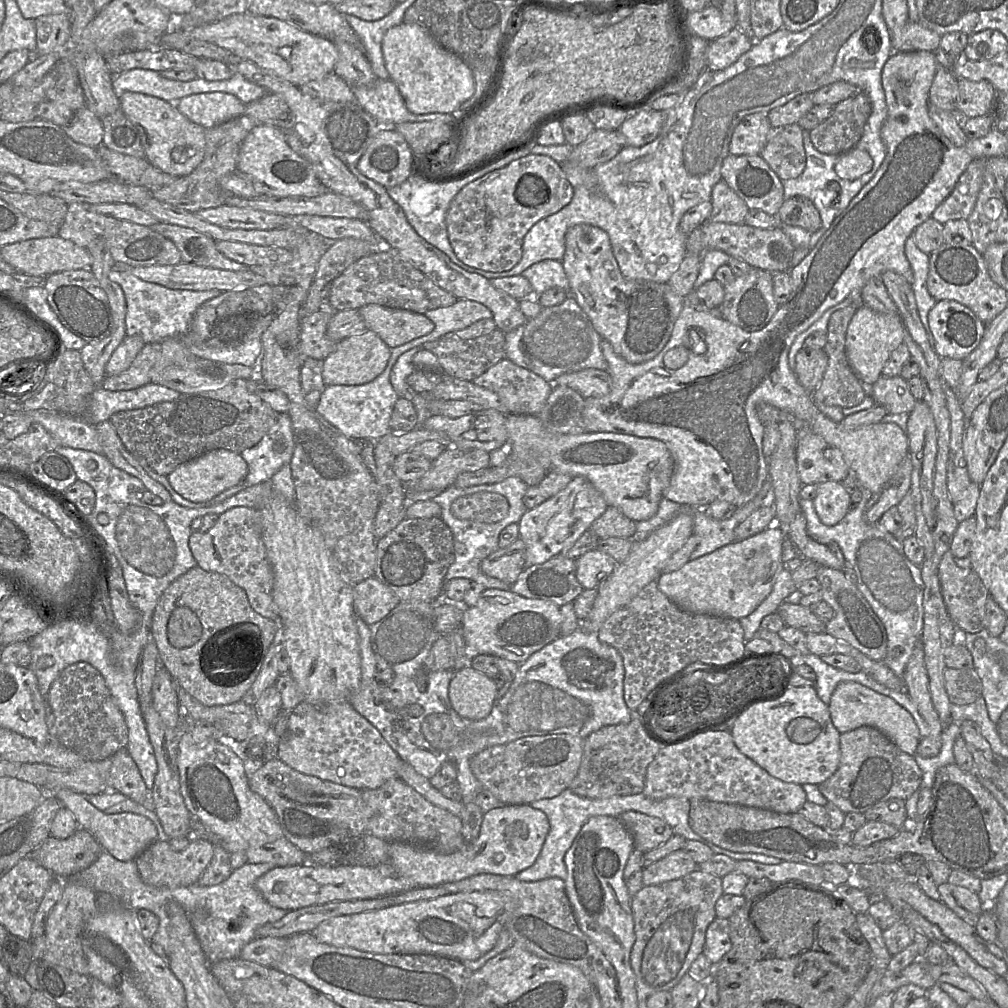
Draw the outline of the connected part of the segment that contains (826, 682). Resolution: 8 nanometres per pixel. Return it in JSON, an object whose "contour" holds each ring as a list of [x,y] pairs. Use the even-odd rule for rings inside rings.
{"contour":[[[798,653],[791,663],[794,667],[798,664],[807,664],[814,670],[816,674],[814,688],[818,697],[826,705],[829,704],[835,688],[842,682],[854,681],[867,687],[866,684],[859,680],[851,680],[851,676],[853,675],[847,674],[847,671],[828,665],[822,661],[821,657],[812,653],[806,655]]]}

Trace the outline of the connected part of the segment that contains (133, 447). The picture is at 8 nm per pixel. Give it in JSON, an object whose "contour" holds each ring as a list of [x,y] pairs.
{"contour":[[[238,379],[212,391],[181,394],[177,399],[153,406],[120,411],[109,422],[125,448],[153,471],[168,477],[178,466],[209,451],[225,449],[241,454],[257,445],[277,421],[278,414],[258,395],[245,387],[245,380]]]}

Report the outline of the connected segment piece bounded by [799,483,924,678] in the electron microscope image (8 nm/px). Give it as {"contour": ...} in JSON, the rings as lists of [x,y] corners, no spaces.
{"contour":[[[857,483],[856,487],[862,494],[860,503],[856,508],[849,509],[844,519],[834,526],[821,523],[811,500],[799,497],[799,505],[805,515],[808,533],[813,538],[827,539],[839,546],[846,569],[853,571],[860,592],[885,628],[887,655],[883,662],[902,678],[916,644],[921,641],[924,615],[921,570],[907,558],[902,540],[895,538],[878,521],[867,522],[865,508],[873,493]]]}

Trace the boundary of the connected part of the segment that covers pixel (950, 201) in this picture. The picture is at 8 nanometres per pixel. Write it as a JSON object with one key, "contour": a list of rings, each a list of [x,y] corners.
{"contour":[[[985,159],[974,160],[960,176],[952,193],[935,209],[931,218],[942,223],[966,220],[973,212],[983,184]]]}

